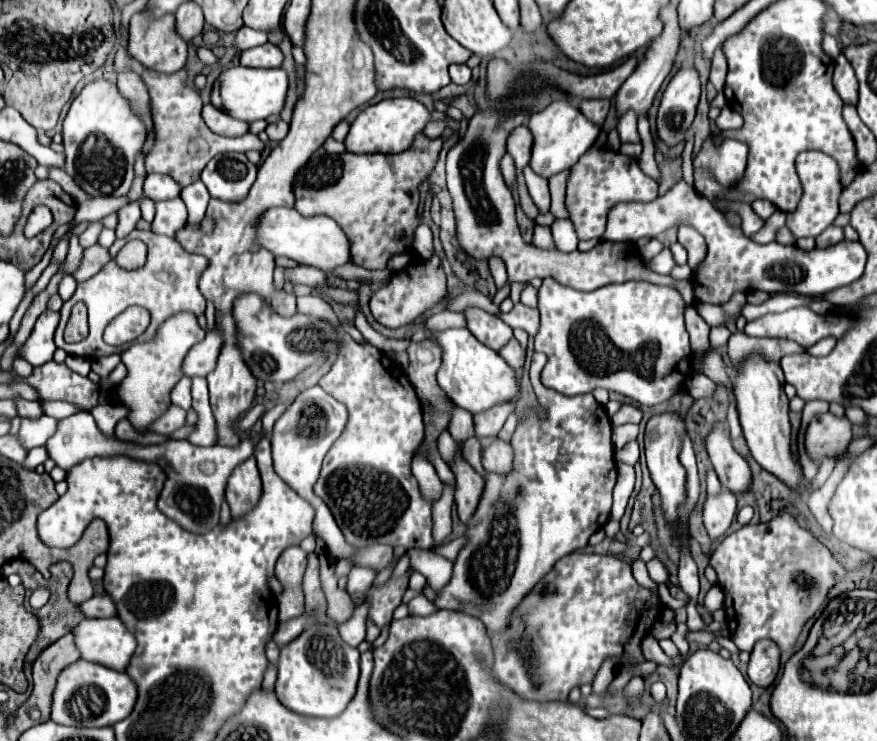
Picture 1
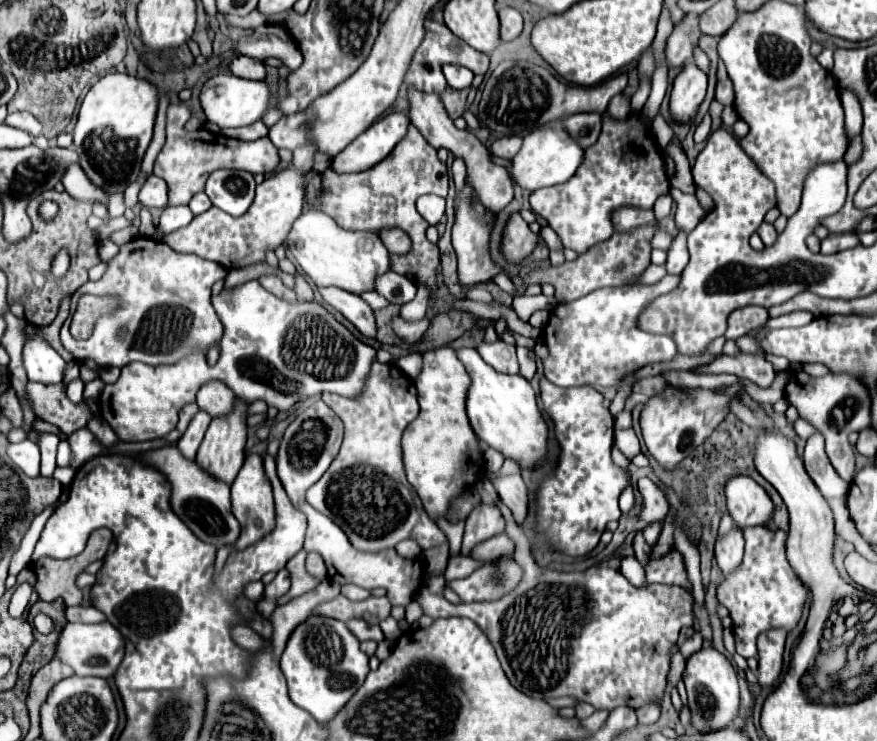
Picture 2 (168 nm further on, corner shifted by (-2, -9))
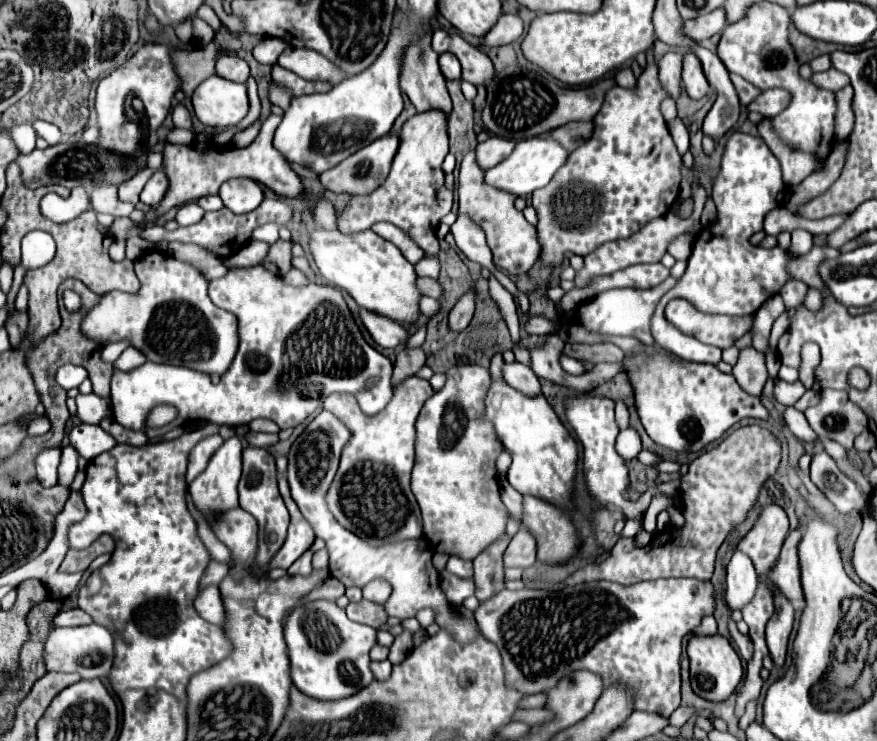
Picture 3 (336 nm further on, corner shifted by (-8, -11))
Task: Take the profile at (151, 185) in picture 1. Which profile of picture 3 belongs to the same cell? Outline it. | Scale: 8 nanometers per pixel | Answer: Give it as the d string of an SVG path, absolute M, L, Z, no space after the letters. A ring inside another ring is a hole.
M156 170L152 174L152 178L146 182L142 194L140 194L140 200L148 206L156 206L162 198L164 198L164 192L168 190L168 178L164 176L162 170Z

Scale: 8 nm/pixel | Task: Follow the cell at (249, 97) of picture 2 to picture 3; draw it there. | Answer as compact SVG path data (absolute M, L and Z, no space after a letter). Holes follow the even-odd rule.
M218 74L206 78L192 94L198 120L212 128L230 128L242 122L250 110L248 88Z

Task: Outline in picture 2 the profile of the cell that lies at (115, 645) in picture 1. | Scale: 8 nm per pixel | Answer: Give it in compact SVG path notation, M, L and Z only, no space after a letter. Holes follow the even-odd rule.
M110 622L66 624L62 634L58 636L54 658L58 658L62 664L72 666L76 676L110 678L110 676L114 676L116 668L120 666L120 662L124 658L124 640L122 640L120 632Z

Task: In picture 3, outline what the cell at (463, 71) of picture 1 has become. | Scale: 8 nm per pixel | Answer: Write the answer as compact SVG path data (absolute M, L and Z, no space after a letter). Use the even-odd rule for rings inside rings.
M444 54L440 56L440 68L442 68L442 74L446 76L446 80L462 80L462 68L460 68L460 62L456 60L456 56L452 54Z

